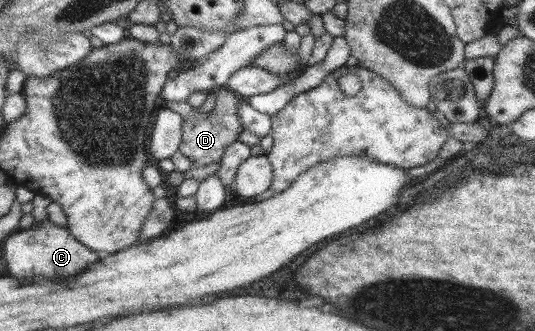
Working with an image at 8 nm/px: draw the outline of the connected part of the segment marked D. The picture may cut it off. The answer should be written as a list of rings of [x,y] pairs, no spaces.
[[[222,87],[216,90],[216,105],[209,118],[190,117],[185,120],[185,138],[181,146],[181,153],[196,162],[194,168],[204,166],[204,164],[214,164],[214,162],[220,163],[227,148],[236,140],[238,132],[243,129],[240,128],[240,122],[234,114],[236,104],[240,103],[240,97],[242,96],[230,92],[227,87]]]

